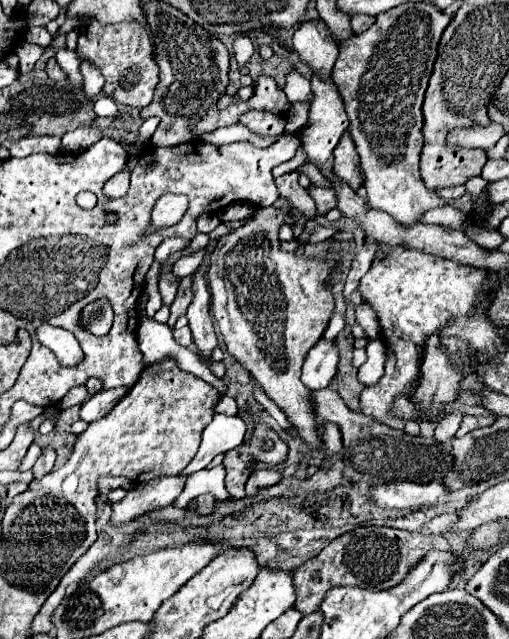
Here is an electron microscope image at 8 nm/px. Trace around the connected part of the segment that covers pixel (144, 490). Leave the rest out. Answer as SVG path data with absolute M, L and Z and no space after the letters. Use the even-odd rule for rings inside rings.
M163 476L147 484L133 486L123 500L113 504L111 524L125 526L145 514L169 506L181 494L185 478L187 476Z

